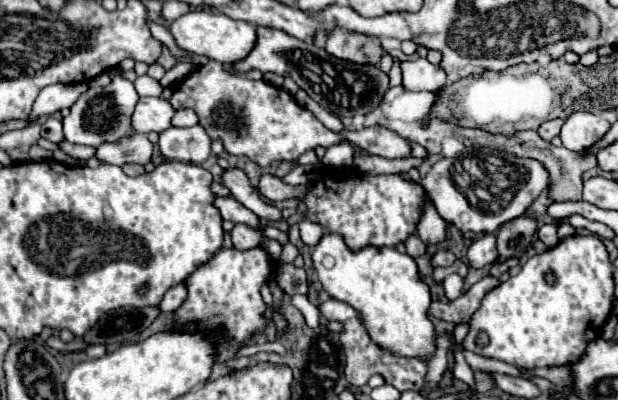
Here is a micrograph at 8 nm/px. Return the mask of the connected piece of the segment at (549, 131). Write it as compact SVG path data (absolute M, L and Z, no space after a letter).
M552 119L552 121L544 121L542 125L540 125L540 129L538 129L538 135L542 137L542 139L546 139L546 141L550 141L552 137L556 137L558 133L560 133L560 127L562 127L562 119Z

